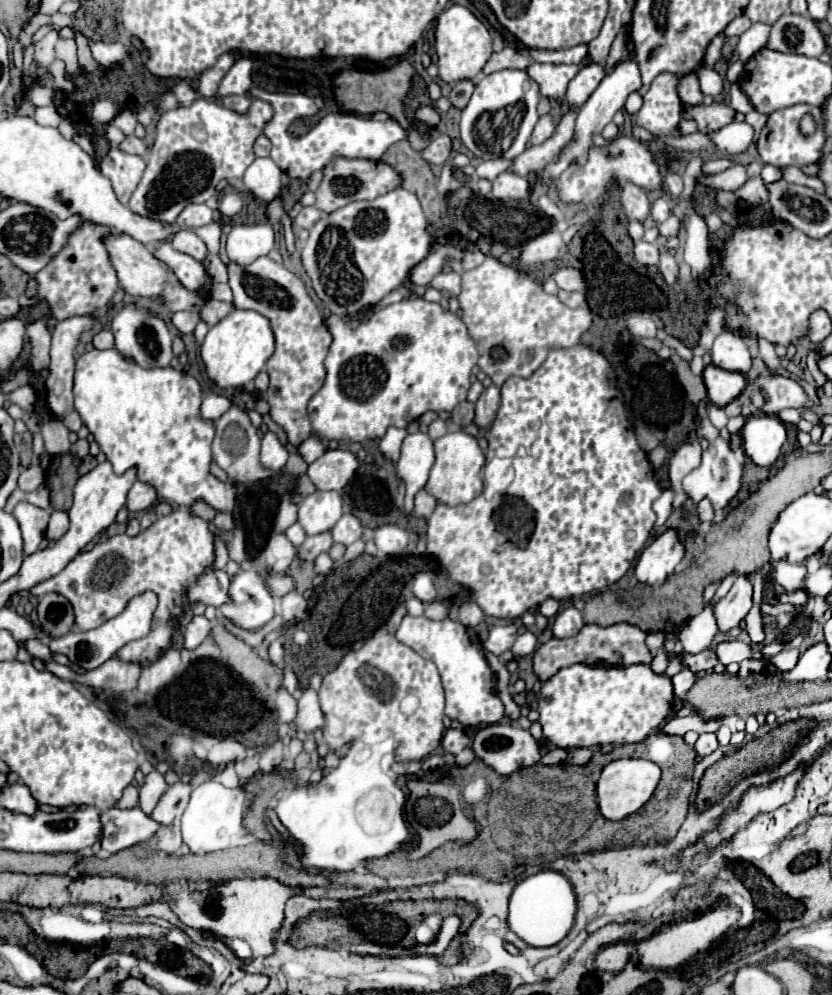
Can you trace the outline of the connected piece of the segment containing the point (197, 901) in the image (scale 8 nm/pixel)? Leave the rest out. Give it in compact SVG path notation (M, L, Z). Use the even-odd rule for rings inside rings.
M233 879L213 887L209 887L209 883L187 883L167 895L181 895L173 897L173 911L185 925L211 931L219 937L241 937L251 945L255 957L267 957L275 951L275 933L285 919L283 907L289 897L295 895L295 889L285 887L275 879ZM209 899L213 899L213 903L209 903Z

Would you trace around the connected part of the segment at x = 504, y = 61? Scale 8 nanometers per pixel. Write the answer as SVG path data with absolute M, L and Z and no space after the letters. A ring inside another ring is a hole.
M505 47L503 51L493 53L489 57L487 65L483 67L483 73L489 75L489 73L501 71L501 69L527 69L527 65L529 65L529 59L527 59L525 53L515 51L511 47Z

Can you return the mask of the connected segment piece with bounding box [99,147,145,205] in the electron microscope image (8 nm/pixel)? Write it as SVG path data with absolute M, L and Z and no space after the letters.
M111 147L99 163L101 173L113 183L113 191L121 203L129 203L141 175L145 171L145 159L139 155L125 155L119 147Z

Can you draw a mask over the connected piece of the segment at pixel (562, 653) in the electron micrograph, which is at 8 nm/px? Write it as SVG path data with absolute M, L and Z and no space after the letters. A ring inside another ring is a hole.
M619 623L611 627L601 627L601 625L585 625L575 637L569 639L557 639L553 637L551 641L543 643L533 657L533 669L541 681L547 681L551 675L555 675L559 669L575 665L575 663L595 663L603 661L605 665L633 665L633 663L651 663L653 655L649 653L645 645L647 633L643 633L639 627Z

